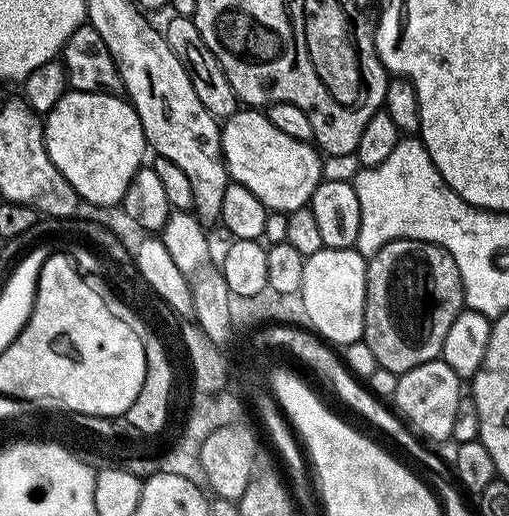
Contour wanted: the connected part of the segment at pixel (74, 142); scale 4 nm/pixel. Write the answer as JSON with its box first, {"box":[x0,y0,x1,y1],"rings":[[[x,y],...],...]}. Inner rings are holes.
{"box":[43,91,147,205],"rings":[[[66,91],[65,96],[59,98],[59,102],[55,102],[53,109],[44,117],[43,131],[45,149],[51,162],[60,170],[63,178],[71,182],[71,186],[86,205],[120,205],[125,199],[125,191],[131,178],[135,178],[135,174],[146,163],[147,141],[143,126],[139,122],[139,114],[128,99],[117,94]]]}

